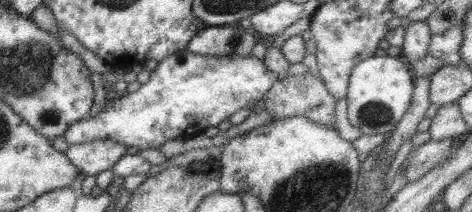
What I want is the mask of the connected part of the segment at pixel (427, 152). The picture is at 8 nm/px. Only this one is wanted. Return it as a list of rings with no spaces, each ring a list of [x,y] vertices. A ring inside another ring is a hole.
[[[453,139],[430,140],[414,147],[402,166],[403,175],[407,181],[415,182],[423,178],[428,170],[446,161],[448,156],[455,152],[451,150],[452,141]]]

